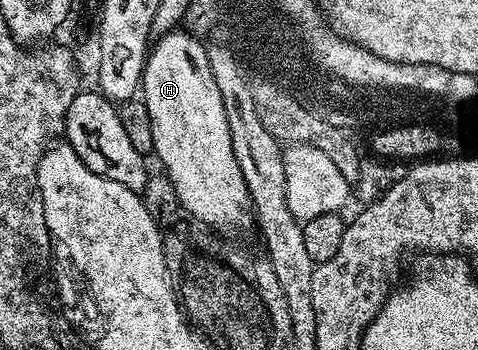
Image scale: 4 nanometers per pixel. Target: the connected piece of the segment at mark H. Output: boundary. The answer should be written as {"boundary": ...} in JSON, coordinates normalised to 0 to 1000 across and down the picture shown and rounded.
{"boundary":[[[366,83],[347,91],[326,120],[316,126],[310,149],[310,171],[301,177],[301,234],[297,240],[297,283],[301,271],[301,306],[310,314],[310,363],[318,371],[318,420],[335,451],[341,497],[351,503],[372,551],[372,574],[387,606],[393,603],[404,629],[421,643],[441,643],[454,663],[510,660],[531,637],[527,611],[527,577],[523,551],[515,540],[515,506],[506,506],[506,483],[498,483],[498,449],[490,449],[490,414],[481,414],[481,357],[473,357],[473,311],[464,311],[464,266],[456,266],[456,240],[448,231],[448,209],[439,209],[439,174],[435,171],[435,134],[418,126],[402,100],[391,100],[383,83]]]}

